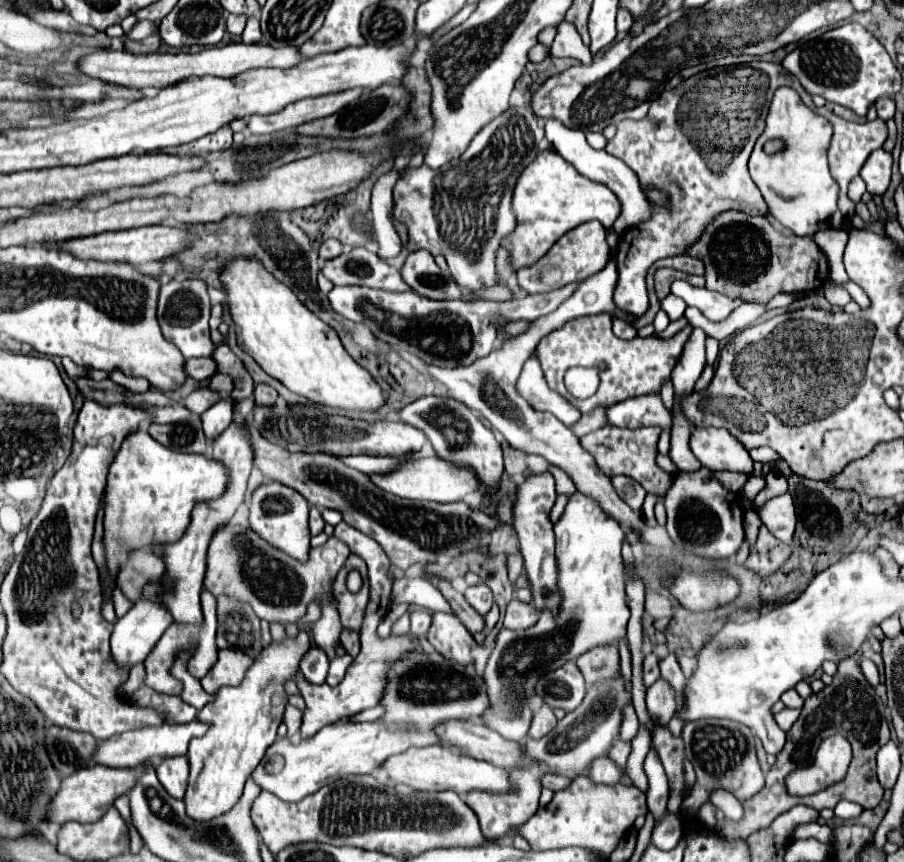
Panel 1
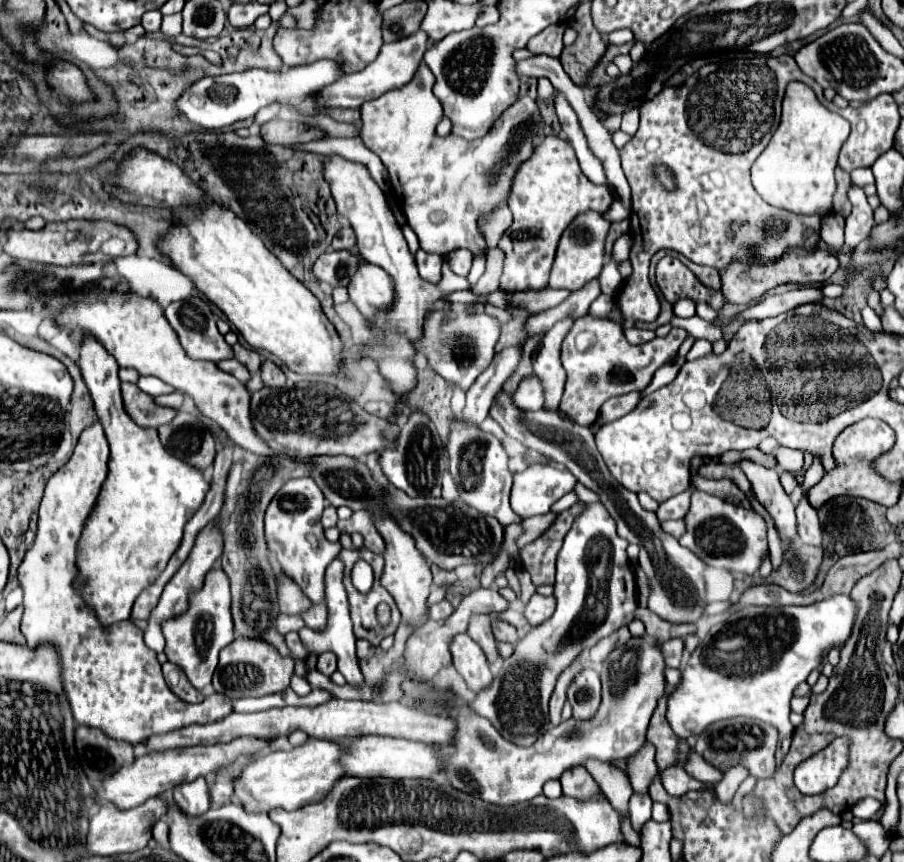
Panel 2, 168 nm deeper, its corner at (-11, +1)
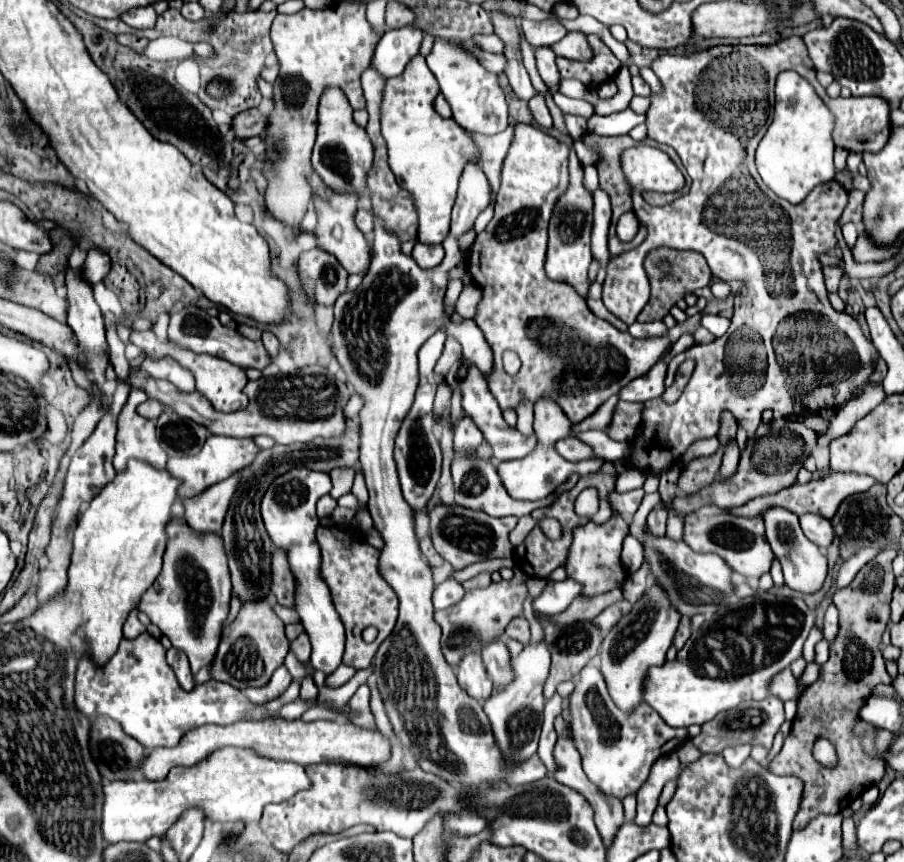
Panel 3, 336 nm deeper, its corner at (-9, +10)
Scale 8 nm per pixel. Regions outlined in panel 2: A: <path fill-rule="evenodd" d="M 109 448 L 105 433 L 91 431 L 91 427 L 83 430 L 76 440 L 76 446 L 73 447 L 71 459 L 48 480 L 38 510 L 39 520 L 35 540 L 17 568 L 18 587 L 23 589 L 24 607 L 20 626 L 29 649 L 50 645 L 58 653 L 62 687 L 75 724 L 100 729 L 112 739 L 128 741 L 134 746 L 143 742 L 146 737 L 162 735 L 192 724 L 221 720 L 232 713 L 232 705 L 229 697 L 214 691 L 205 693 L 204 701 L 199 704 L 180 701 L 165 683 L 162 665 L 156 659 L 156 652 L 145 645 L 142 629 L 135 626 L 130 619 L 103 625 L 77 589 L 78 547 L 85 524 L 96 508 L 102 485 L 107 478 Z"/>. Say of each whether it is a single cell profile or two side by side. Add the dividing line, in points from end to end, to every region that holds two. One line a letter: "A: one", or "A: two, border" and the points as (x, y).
A: one

